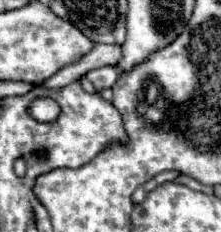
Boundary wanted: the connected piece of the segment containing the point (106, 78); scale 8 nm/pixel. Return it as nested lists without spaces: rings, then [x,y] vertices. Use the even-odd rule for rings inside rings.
[[[103,66],[103,68],[89,70],[85,76],[97,90],[103,90],[103,88],[111,88],[117,82],[119,72],[115,66]]]

